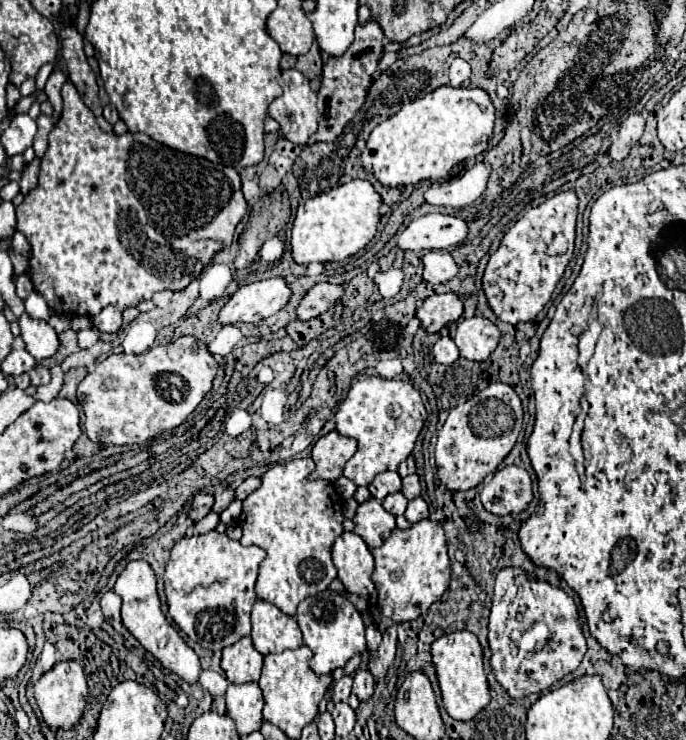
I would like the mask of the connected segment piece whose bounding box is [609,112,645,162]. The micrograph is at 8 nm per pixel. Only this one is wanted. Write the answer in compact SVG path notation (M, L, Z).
M639 112L629 114L621 124L617 124L617 128L611 132L611 148L609 148L609 156L613 160L623 160L629 150L639 142L639 138L643 136L643 128L645 128L645 120Z

